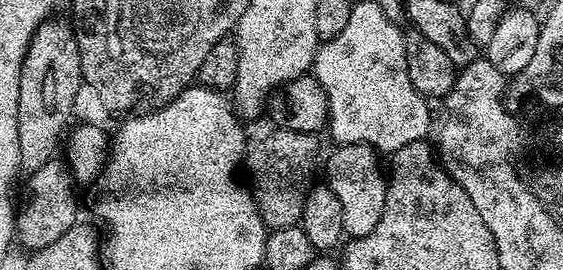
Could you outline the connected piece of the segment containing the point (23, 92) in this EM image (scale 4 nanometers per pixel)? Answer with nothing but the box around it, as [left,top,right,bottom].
[18,18,84,173]

